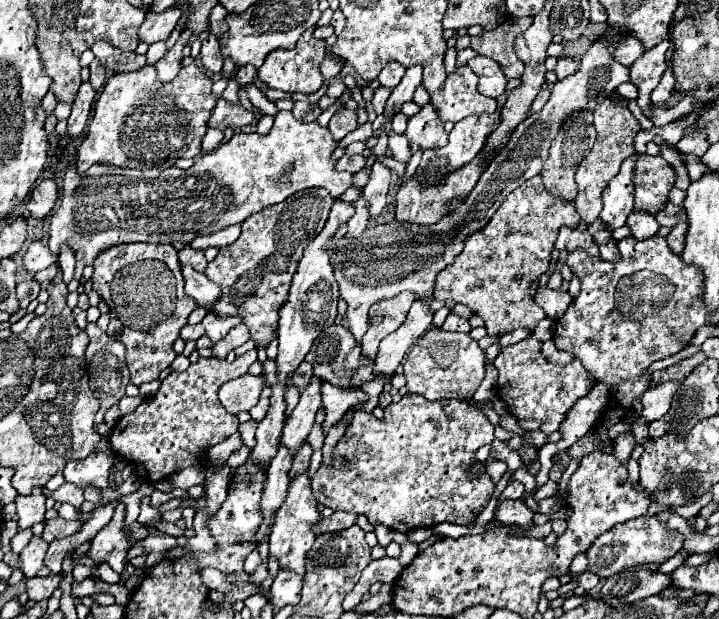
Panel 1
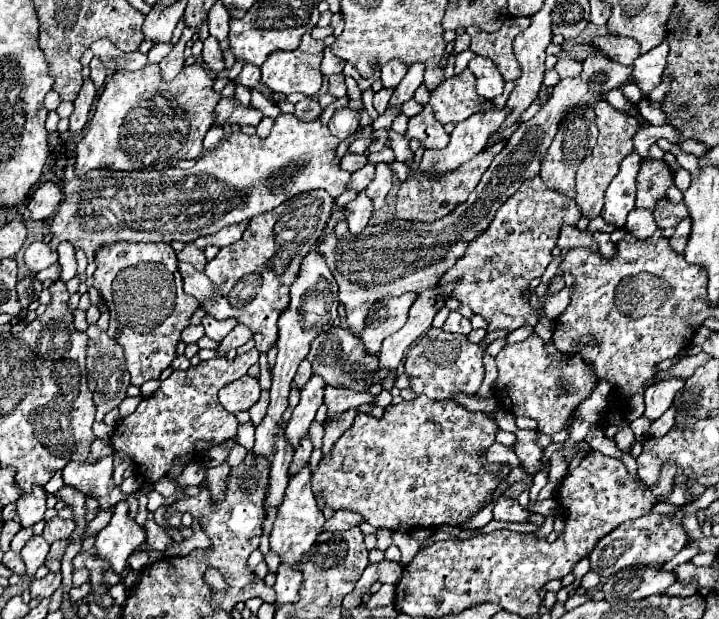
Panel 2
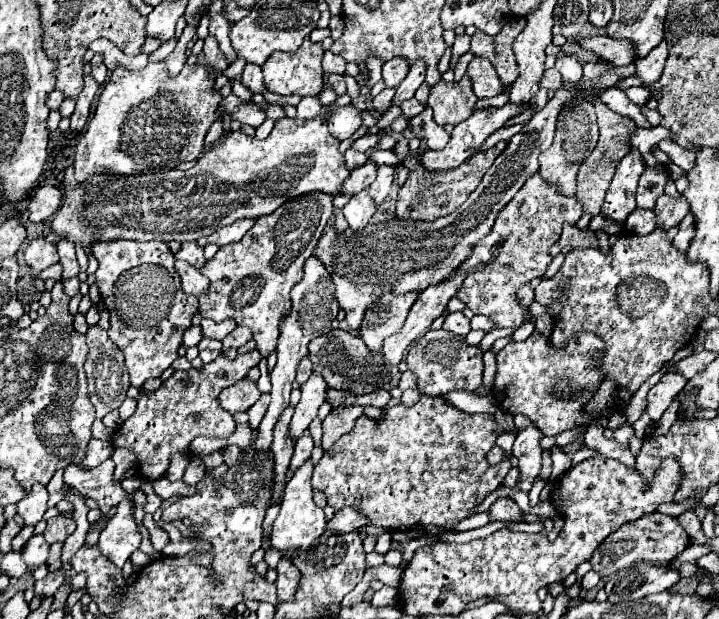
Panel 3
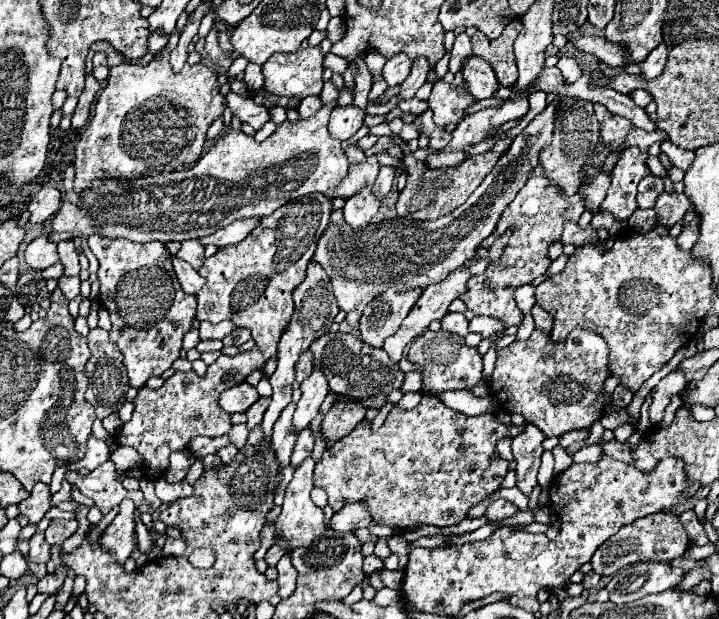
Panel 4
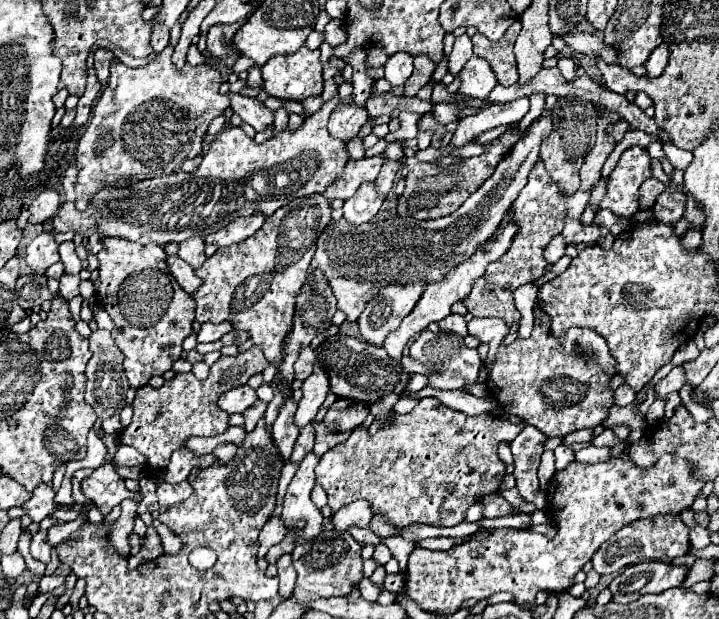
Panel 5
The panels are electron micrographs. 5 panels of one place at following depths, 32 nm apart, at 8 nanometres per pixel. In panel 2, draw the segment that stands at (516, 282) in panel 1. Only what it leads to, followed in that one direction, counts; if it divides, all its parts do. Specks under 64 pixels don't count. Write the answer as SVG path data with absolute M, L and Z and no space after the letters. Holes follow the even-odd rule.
M534 176L526 180L520 190L502 204L488 232L484 232L484 236L476 238L476 242L468 246L466 256L444 274L440 284L448 284L448 280L460 278L452 298L460 300L464 306L470 306L474 314L484 316L490 322L488 330L516 330L524 324L536 326L542 314L532 310L530 302L522 298L522 290L534 278L540 278L546 266L552 262L550 252L556 246L560 228L564 224L574 226L580 216L582 212L572 198L552 192L552 188L548 188L540 176Z

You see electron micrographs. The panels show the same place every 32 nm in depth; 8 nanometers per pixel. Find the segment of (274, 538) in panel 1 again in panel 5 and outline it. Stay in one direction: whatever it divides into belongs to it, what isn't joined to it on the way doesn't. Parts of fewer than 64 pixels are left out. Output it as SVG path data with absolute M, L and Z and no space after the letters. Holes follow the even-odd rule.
M310 452L298 466L292 482L288 484L288 492L284 496L284 510L282 510L282 518L286 528L292 528L298 534L298 542L304 544L310 538L318 536L322 532L322 514L320 510L314 506L314 502L310 500L310 492L314 488L314 468L320 462L320 456L316 456L314 452ZM298 520L306 520L306 528L300 530L296 528Z

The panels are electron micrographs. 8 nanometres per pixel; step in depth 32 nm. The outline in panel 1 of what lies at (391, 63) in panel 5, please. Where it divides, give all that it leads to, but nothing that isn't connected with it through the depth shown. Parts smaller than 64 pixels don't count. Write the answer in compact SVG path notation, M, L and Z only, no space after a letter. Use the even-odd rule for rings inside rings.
M388 62L388 64L382 68L382 72L378 74L378 80L380 80L380 84L386 86L386 88L396 88L396 86L400 84L404 72L406 72L406 68L404 68L400 62Z

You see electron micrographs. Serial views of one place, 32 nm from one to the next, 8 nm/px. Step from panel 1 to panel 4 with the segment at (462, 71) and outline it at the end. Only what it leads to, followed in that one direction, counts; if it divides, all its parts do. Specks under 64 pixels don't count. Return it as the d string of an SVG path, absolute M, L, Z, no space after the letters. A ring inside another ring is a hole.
M438 80L430 94L430 108L434 112L434 122L438 126L446 124L458 124L466 116L466 108L472 106L474 98L464 92L464 86L452 90L450 84L444 80Z

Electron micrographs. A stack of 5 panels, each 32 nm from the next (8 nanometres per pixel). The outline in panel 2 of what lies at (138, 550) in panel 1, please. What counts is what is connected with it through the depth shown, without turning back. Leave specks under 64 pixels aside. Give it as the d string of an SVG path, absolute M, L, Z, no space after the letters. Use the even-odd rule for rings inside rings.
M149 515L144 524L144 528L147 532L146 543L153 550L164 552L170 545L173 544L174 541L163 530L162 527L160 527L153 521L154 521L153 515Z

